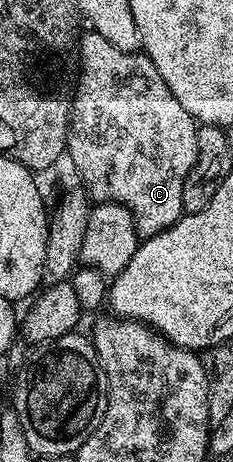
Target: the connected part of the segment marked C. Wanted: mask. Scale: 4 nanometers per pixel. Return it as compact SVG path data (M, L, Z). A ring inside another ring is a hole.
M88 32L78 43L78 81L72 99L72 124L68 128L67 157L72 157L87 193L97 203L120 202L136 217L141 235L170 228L185 213L184 185L198 160L196 119L178 104L147 54L114 48L106 36Z

